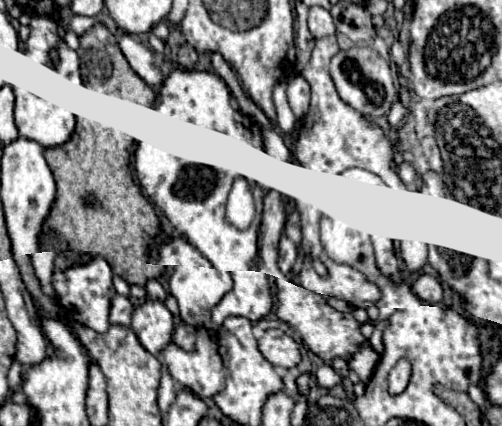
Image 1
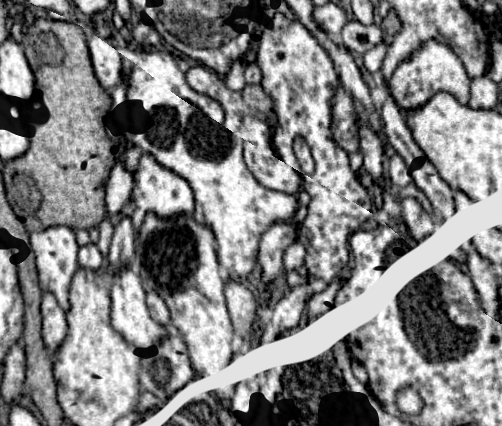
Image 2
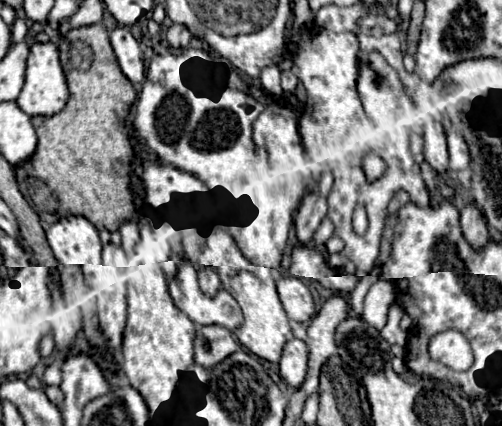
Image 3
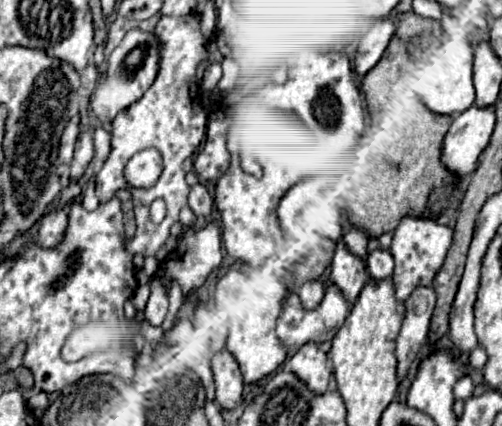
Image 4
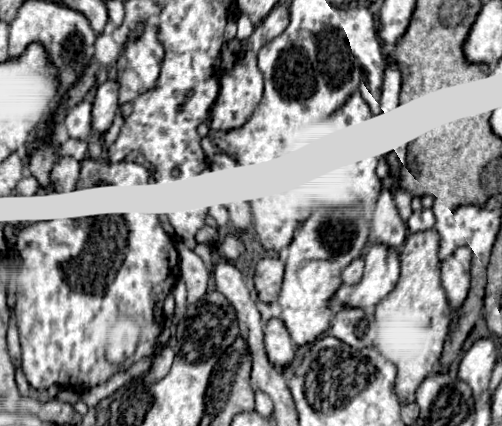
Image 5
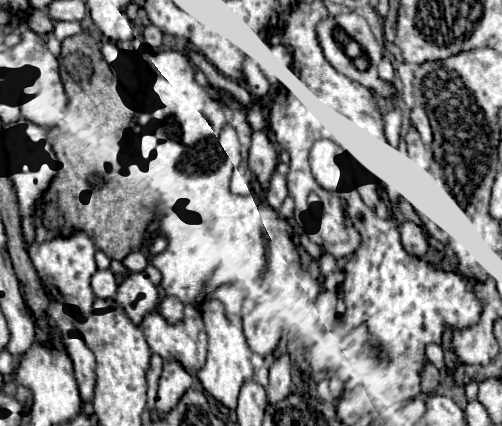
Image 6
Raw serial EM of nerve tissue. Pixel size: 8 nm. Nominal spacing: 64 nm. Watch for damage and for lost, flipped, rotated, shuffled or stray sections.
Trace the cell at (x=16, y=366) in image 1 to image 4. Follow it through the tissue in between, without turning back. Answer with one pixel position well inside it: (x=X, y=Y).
(x=477, y=358)

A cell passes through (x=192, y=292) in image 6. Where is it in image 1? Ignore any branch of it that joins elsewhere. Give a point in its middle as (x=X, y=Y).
(x=201, y=278)

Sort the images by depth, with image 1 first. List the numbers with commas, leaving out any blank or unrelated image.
1, 6, 4, 3, 5, 2

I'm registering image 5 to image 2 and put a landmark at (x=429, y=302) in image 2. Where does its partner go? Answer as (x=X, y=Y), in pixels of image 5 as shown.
(x=97, y=233)

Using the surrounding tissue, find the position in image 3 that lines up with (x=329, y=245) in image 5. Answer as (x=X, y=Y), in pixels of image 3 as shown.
(x=209, y=251)

